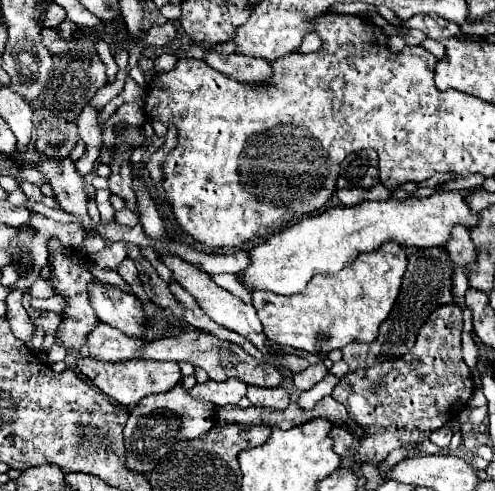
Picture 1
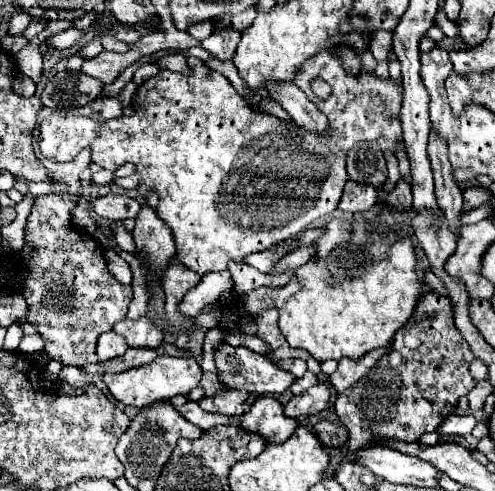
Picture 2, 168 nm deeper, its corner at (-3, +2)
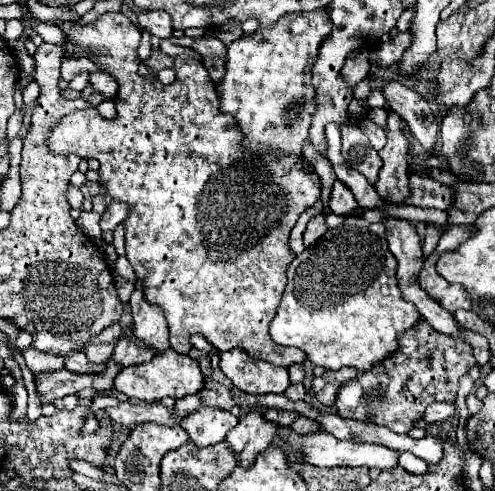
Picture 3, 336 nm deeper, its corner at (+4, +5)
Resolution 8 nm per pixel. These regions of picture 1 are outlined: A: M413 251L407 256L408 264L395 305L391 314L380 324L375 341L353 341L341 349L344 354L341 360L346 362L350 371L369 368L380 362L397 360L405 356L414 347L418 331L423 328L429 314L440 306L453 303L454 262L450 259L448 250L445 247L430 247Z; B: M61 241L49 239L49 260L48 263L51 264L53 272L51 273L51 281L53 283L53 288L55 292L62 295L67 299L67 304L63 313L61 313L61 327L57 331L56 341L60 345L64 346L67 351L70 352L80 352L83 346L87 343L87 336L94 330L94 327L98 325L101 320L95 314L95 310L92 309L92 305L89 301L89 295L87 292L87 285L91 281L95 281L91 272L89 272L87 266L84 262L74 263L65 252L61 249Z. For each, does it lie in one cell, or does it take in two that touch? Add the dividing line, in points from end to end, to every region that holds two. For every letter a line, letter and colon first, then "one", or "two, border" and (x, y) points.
A: one
B: one

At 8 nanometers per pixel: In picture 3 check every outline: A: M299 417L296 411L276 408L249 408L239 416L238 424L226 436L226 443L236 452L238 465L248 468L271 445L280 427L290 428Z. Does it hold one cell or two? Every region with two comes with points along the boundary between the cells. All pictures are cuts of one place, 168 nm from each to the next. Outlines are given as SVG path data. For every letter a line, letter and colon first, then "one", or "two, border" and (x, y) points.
A: two, border (264, 409), (262, 412), (263, 416), (266, 419), (274, 420), (281, 426)

